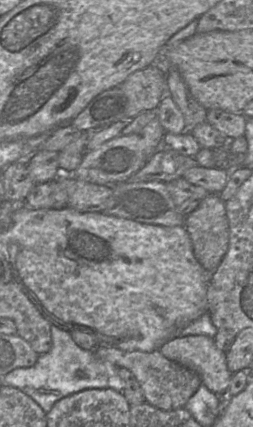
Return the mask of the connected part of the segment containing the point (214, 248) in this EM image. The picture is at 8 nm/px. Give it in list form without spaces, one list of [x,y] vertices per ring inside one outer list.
[[[210,193],[186,218],[184,226],[193,252],[203,268],[212,273],[221,263],[229,245],[226,202]]]

